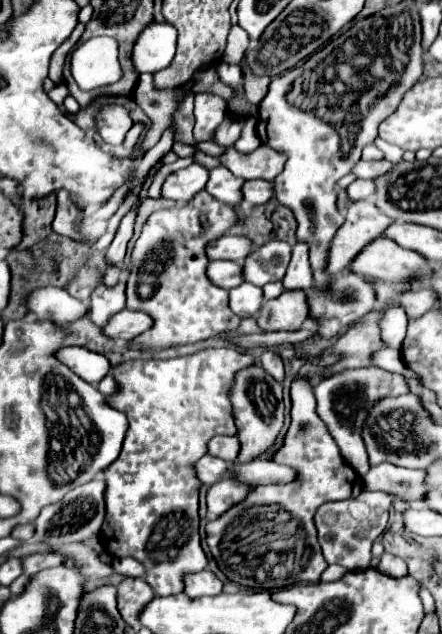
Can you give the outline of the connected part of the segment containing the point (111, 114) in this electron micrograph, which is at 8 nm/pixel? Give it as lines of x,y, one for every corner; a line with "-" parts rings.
120,105
106,107
96,121
96,129
108,145
122,145
130,127
132,127
132,119
128,111

